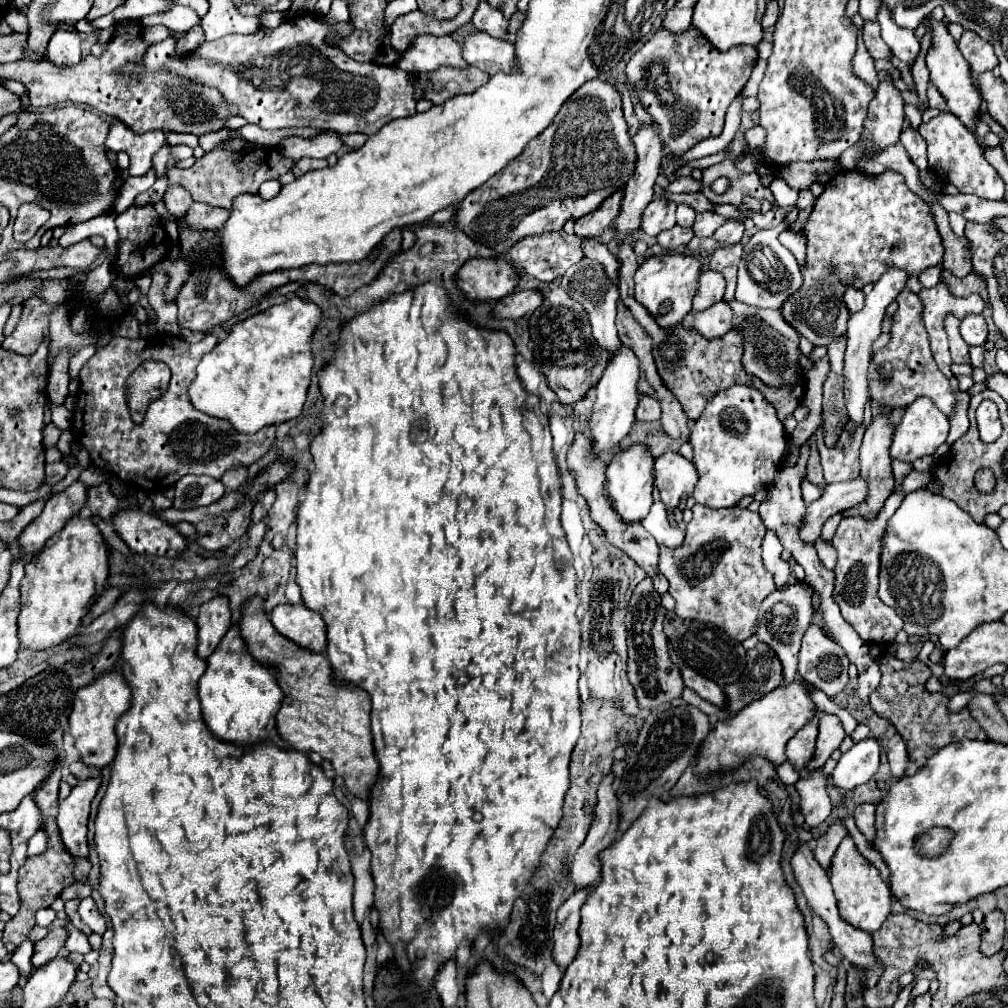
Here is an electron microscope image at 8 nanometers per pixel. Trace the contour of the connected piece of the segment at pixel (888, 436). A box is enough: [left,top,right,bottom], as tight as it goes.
[842,410,894,522]

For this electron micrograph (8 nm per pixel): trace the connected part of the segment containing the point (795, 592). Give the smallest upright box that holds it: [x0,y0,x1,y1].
[756,580,814,684]

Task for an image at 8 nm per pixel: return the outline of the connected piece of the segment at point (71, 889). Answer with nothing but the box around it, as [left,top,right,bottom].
[60,882,92,902]

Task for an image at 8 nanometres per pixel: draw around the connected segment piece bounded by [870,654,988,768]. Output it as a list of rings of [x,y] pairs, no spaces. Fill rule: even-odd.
[[[884,654],[878,658],[878,666],[882,670],[882,680],[880,686],[872,692],[870,696],[870,706],[874,708],[874,712],[882,718],[888,718],[898,734],[904,738],[910,760],[916,766],[924,766],[926,760],[936,754],[942,746],[962,740],[962,738],[974,738],[974,740],[986,740],[988,736],[984,734],[984,730],[980,728],[980,724],[976,724],[976,720],[972,720],[972,716],[968,716],[968,710],[962,710],[958,714],[948,714],[946,704],[948,698],[944,694],[930,694],[924,688],[924,682],[930,678],[930,670],[926,668],[916,668],[916,664],[902,668],[900,660],[896,660],[892,654]]]

